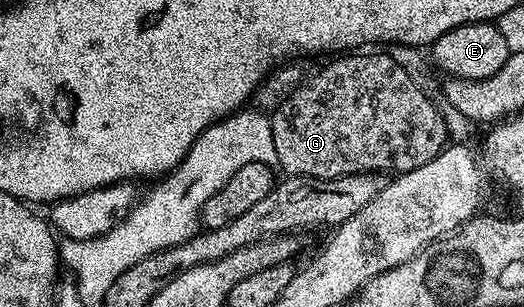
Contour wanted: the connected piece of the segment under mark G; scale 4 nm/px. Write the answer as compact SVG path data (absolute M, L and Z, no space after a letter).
M365 50L360 54L345 54L335 60L326 68L321 68L309 81L298 83L297 87L272 109L269 125L271 134L275 138L275 152L277 154L277 164L282 168L285 176L310 176L311 178L343 178L344 176L360 176L362 172L372 172L374 174L384 173L384 168L390 168L390 173L400 174L410 172L435 158L441 153L441 149L446 147L450 134L444 124L444 118L439 111L438 105L427 98L418 87L411 82L410 76L389 57L385 50Z

